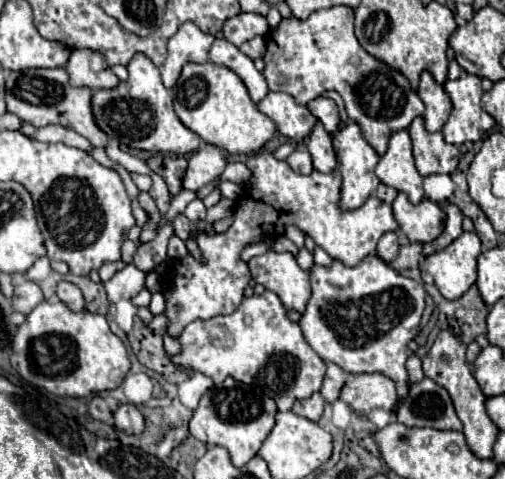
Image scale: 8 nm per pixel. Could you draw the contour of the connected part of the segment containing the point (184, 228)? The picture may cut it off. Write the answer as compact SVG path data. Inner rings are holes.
M180 214L180 218L176 218L174 220L174 234L180 238L180 240L186 240L188 236L190 236L190 228L192 228L192 222L184 216L184 214Z

